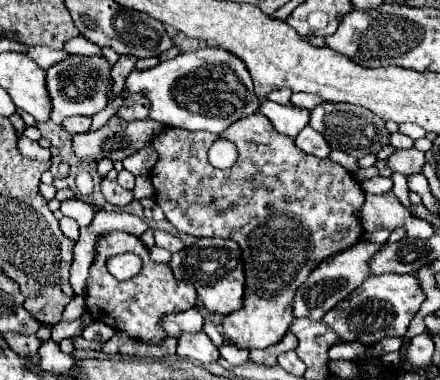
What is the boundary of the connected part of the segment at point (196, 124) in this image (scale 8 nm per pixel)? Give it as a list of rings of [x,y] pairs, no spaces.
[[[200,47],[196,51],[180,53],[148,71],[132,71],[126,79],[130,93],[142,93],[150,99],[150,117],[170,127],[188,131],[210,131],[220,135],[234,121],[258,111],[260,101],[254,95],[252,79],[238,57],[218,47]]]

